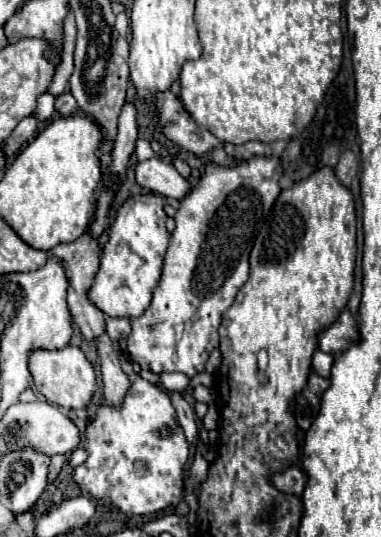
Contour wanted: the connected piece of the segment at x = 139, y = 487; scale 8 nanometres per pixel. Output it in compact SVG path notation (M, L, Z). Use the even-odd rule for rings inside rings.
M121 352L119 360L133 384L121 406L103 402L87 422L85 450L89 456L73 470L73 482L107 512L119 510L127 516L155 514L183 500L183 470L191 450L167 390L135 374L127 352Z

